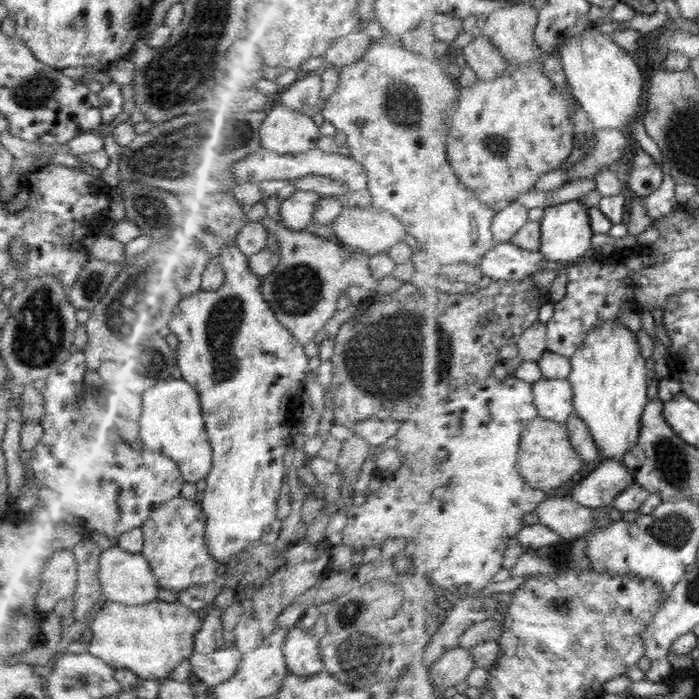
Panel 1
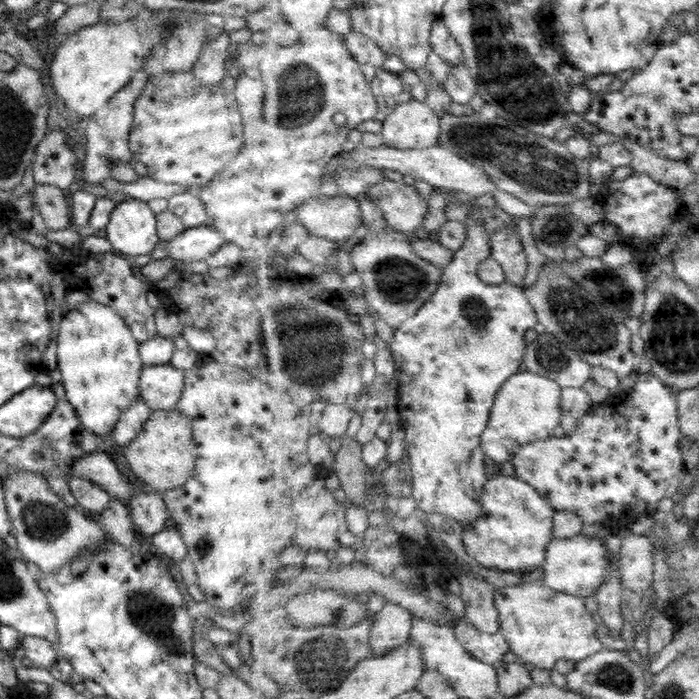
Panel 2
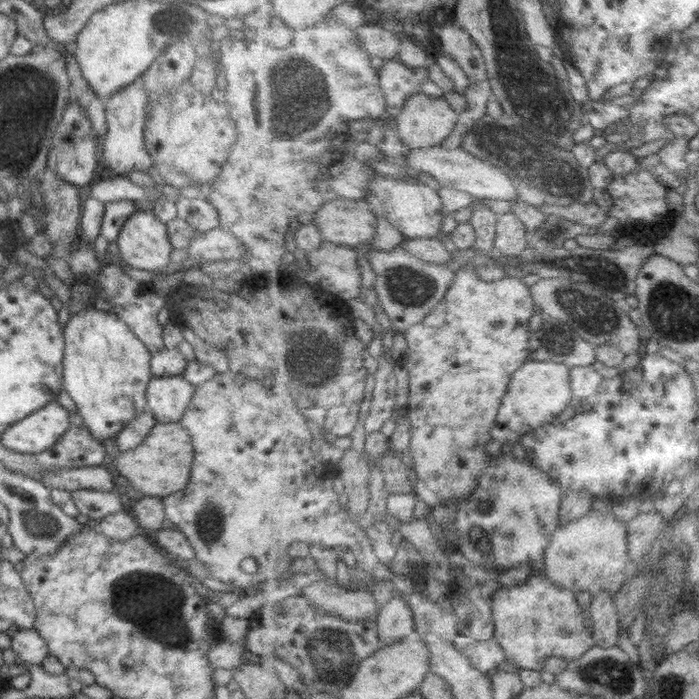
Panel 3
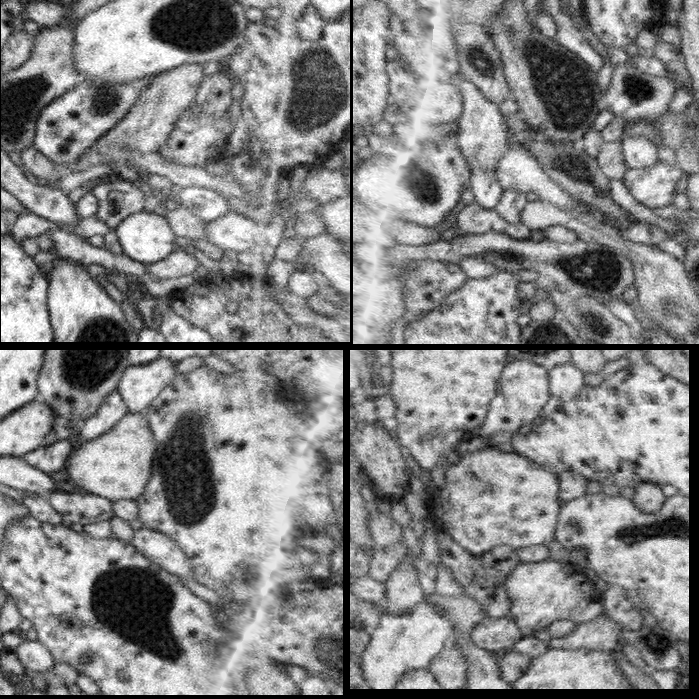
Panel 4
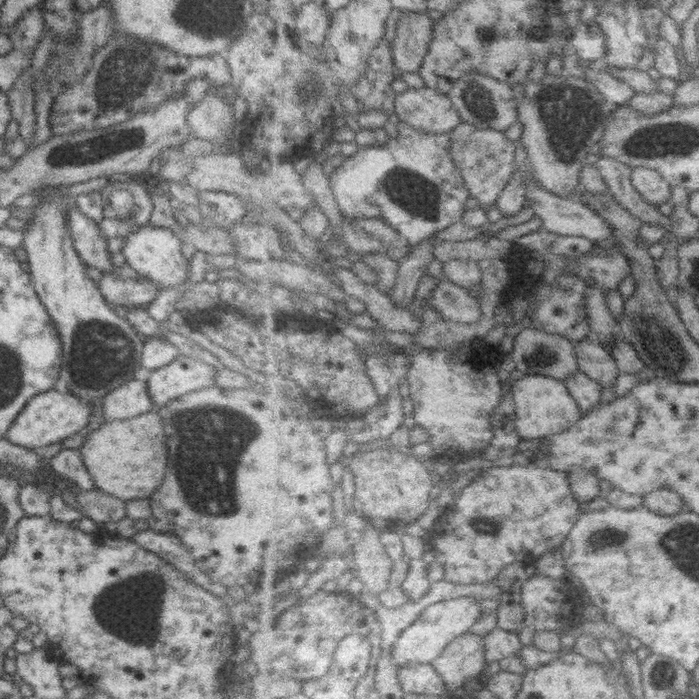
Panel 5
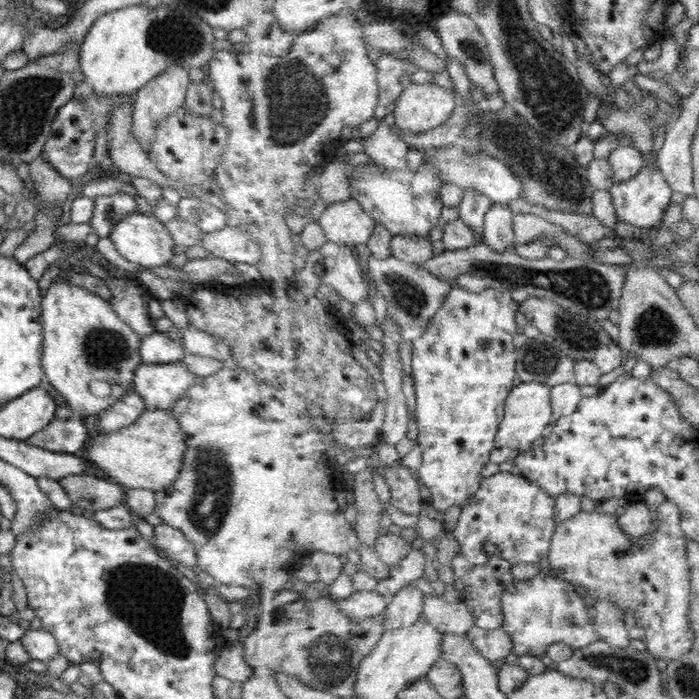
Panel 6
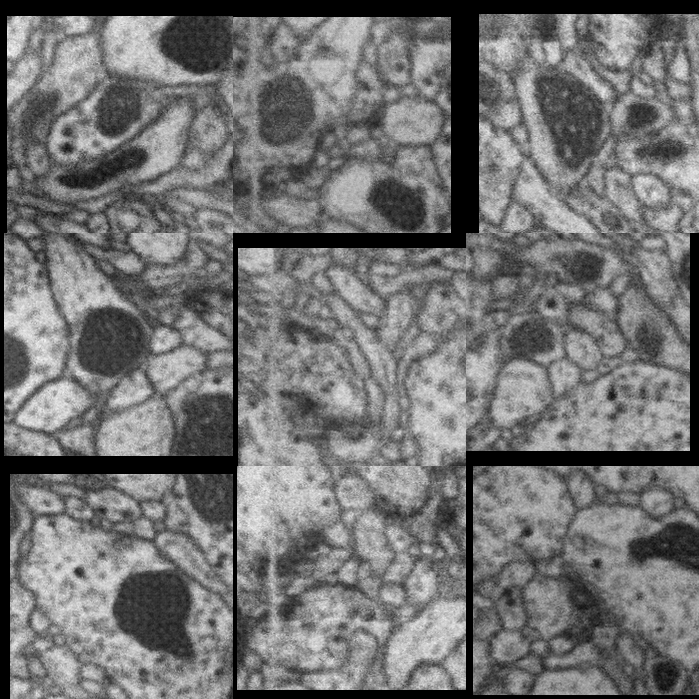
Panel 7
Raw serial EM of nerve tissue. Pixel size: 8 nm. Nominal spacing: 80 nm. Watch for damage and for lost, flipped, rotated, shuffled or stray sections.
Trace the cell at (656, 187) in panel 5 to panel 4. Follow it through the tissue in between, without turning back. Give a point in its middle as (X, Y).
(640, 152)

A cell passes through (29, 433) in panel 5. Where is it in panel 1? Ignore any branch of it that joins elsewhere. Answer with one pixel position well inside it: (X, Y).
(691, 423)

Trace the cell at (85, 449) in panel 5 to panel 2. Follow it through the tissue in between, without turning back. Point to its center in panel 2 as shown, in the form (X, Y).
(163, 457)

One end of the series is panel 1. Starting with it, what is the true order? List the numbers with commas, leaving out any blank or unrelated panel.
1, 2, 3, 6, 4, 7, 5

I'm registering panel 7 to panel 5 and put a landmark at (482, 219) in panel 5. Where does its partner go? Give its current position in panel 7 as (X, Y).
(496, 228)

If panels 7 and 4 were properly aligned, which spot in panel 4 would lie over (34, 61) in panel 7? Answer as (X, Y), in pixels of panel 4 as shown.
(15, 54)

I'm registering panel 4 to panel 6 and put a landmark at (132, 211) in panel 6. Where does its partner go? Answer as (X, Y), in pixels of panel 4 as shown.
(132, 204)

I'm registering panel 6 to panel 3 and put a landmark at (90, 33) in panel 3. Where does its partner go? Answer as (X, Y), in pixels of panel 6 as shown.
(87, 46)

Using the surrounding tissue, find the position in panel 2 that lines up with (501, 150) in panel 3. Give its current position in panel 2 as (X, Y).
(492, 149)

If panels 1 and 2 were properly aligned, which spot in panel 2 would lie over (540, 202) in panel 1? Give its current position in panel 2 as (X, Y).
(151, 194)

